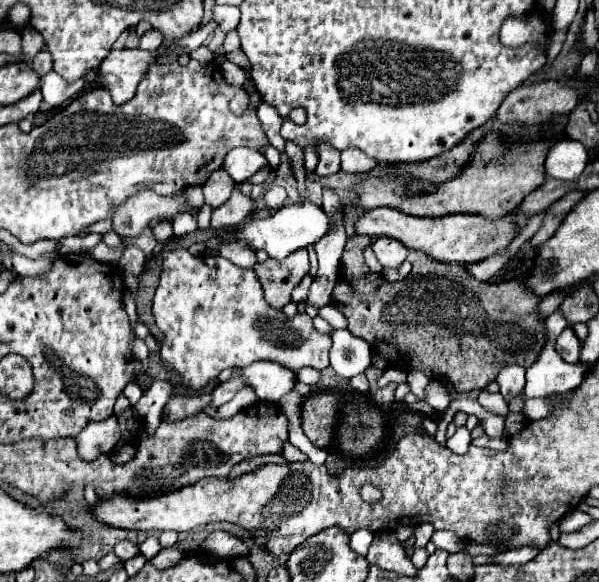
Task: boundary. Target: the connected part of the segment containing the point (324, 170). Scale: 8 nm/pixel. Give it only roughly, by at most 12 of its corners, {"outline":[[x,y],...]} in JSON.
{"outline":[[318,144],[318,176],[340,170],[340,152],[328,144]]}

